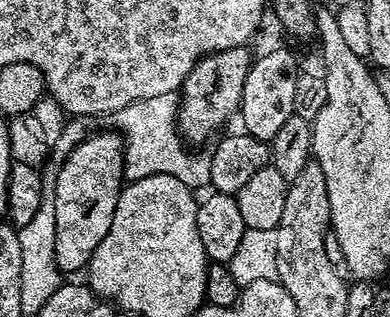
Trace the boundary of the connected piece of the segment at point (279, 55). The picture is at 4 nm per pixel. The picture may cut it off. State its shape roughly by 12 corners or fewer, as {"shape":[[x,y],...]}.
{"shape":[[298,53],[249,66],[239,120],[272,141],[297,112]]}

